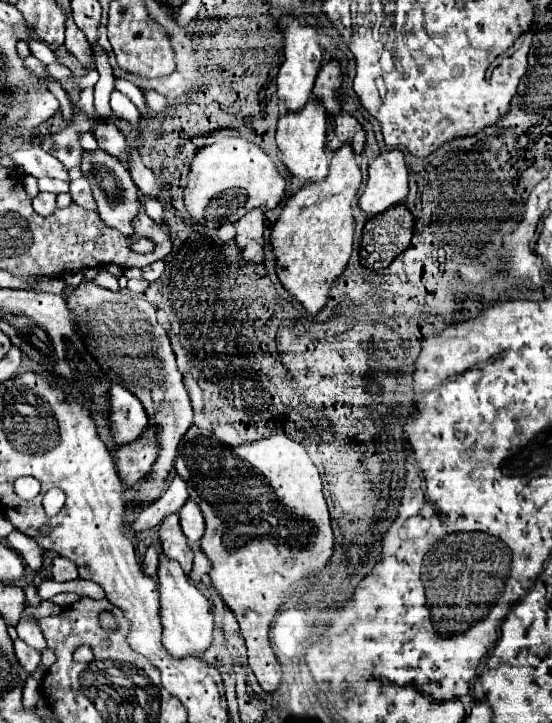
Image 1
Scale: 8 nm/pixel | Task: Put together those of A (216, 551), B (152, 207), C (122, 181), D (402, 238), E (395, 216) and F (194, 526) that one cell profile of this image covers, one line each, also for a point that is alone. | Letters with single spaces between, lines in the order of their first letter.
A
B
C
D E
F

